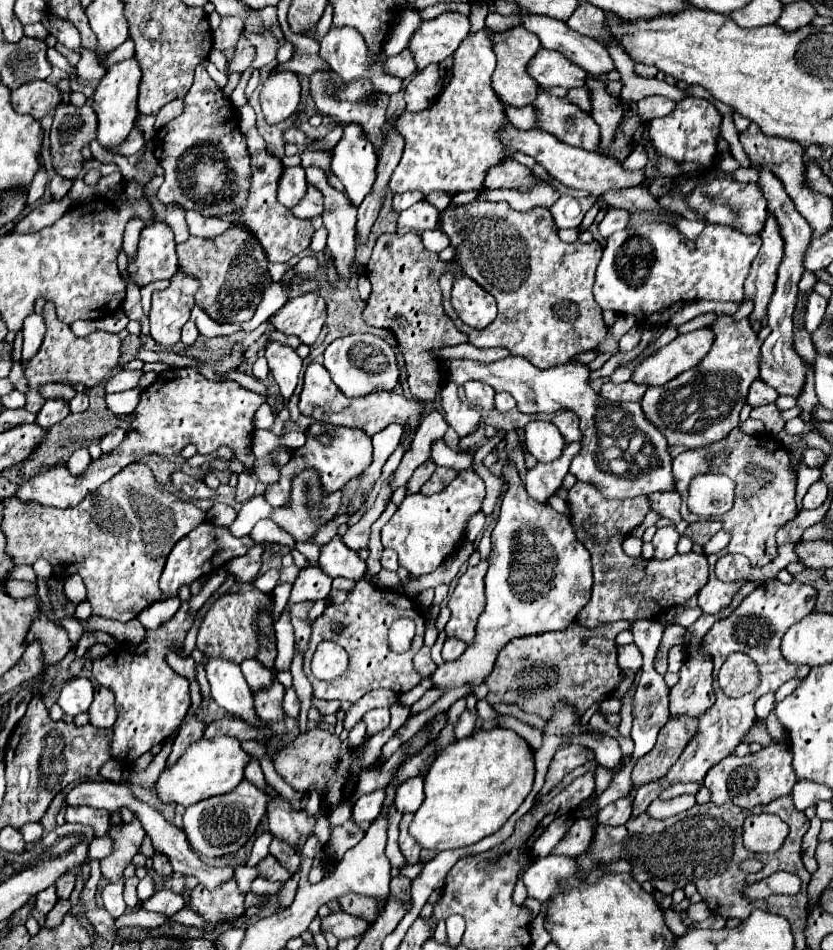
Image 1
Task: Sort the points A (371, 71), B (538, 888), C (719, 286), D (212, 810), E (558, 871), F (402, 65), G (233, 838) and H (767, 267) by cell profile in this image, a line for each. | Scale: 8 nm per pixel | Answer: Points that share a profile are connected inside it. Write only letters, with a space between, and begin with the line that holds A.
A
B E
C
D G
F
H

